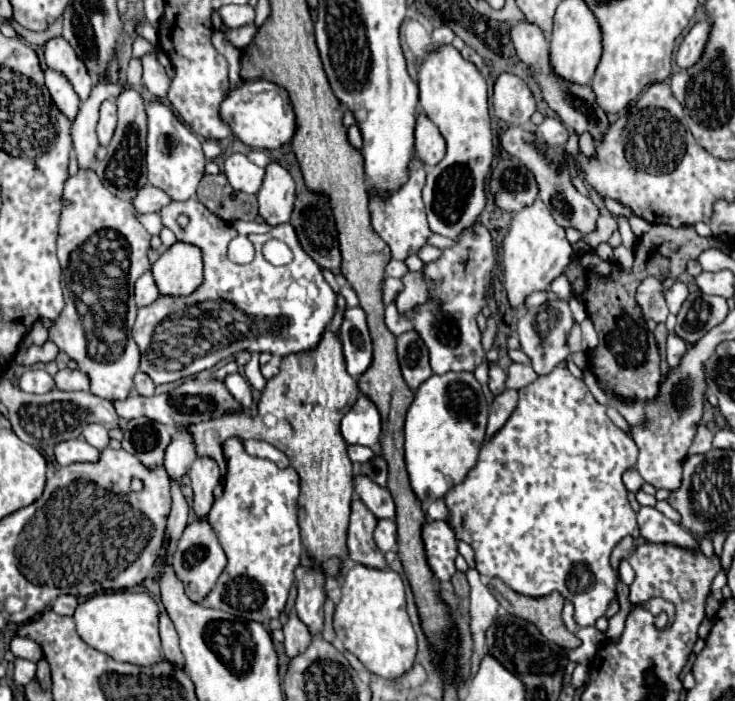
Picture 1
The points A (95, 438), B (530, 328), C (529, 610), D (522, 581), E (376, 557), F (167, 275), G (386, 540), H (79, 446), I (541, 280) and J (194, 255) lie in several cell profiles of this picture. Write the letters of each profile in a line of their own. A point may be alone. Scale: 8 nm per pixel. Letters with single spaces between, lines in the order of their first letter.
A
B
C
D
E
F J
G
H
I

